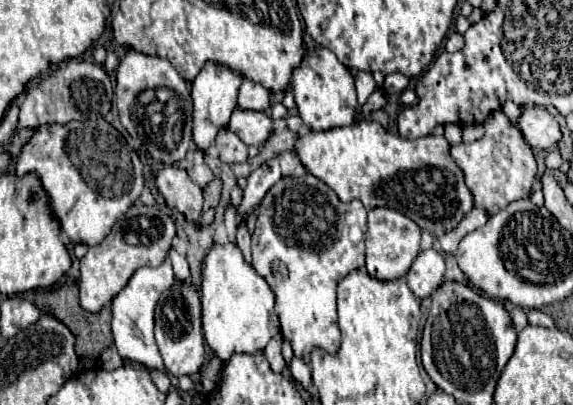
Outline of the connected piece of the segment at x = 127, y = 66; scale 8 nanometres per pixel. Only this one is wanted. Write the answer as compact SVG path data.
M129 49L117 67L115 93L129 93L129 89L155 89L167 87L181 97L189 97L189 87L183 77L173 69L167 59L151 57Z

